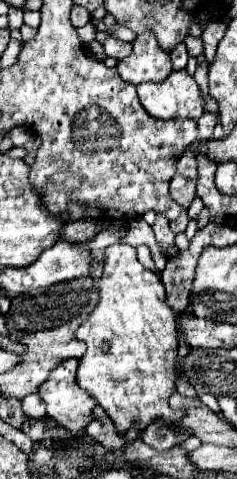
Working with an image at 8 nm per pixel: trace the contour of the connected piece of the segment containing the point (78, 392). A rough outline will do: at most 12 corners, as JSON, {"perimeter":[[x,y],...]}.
{"perimeter":[[77,358],[39,390],[47,414],[73,434],[93,420],[97,400],[77,386]]}

